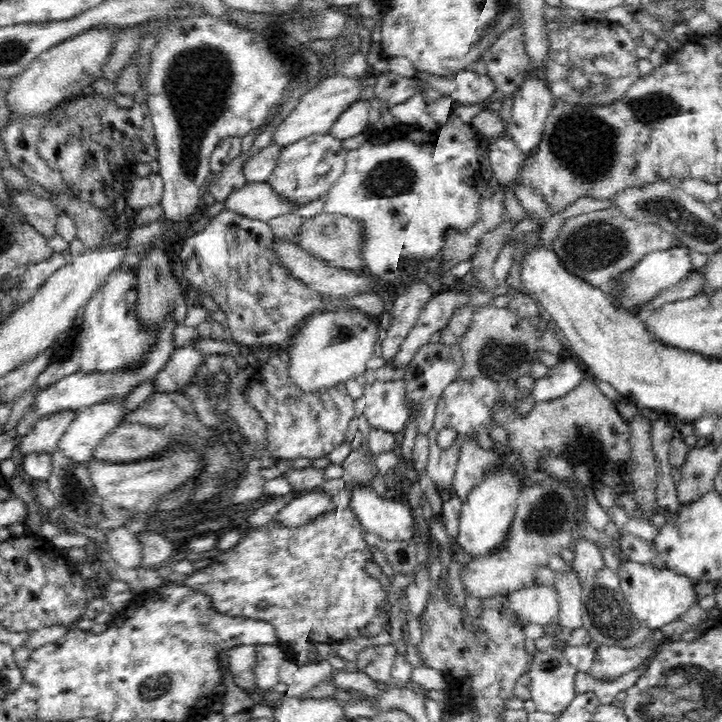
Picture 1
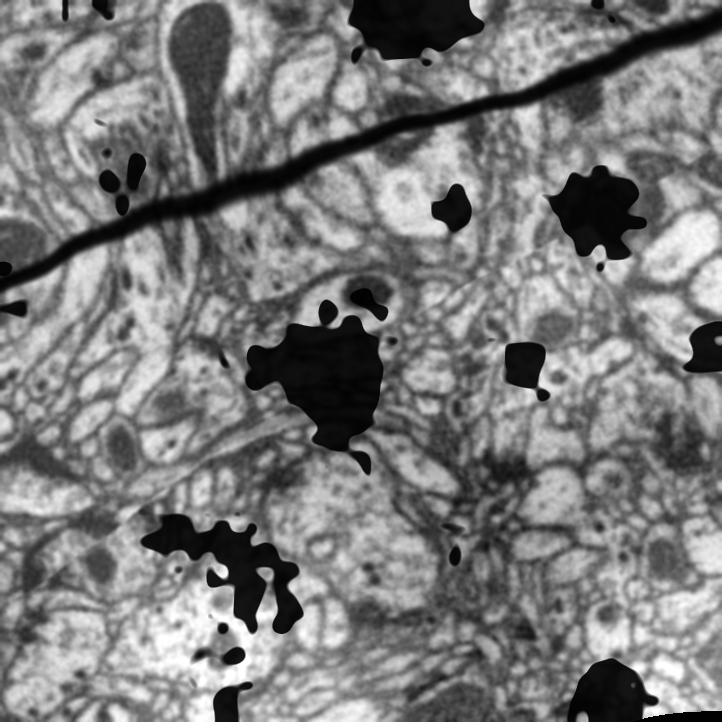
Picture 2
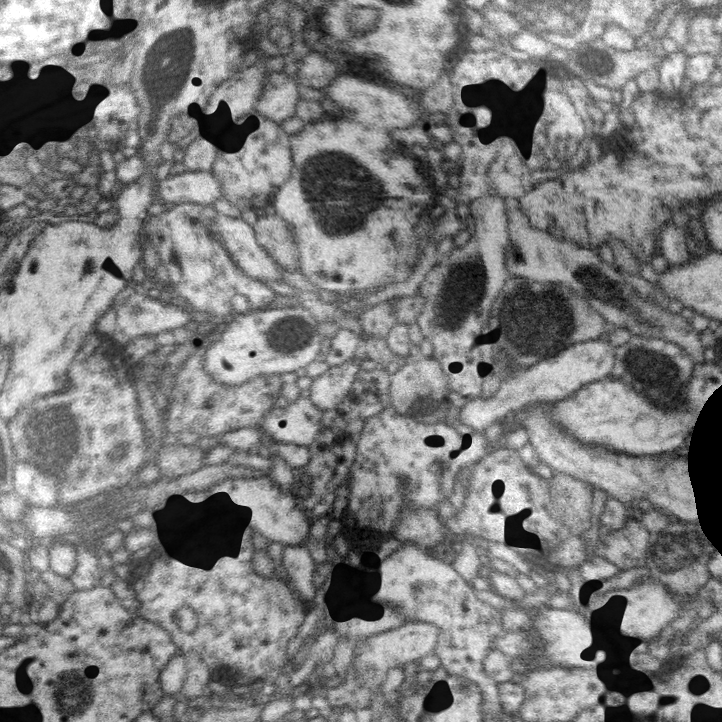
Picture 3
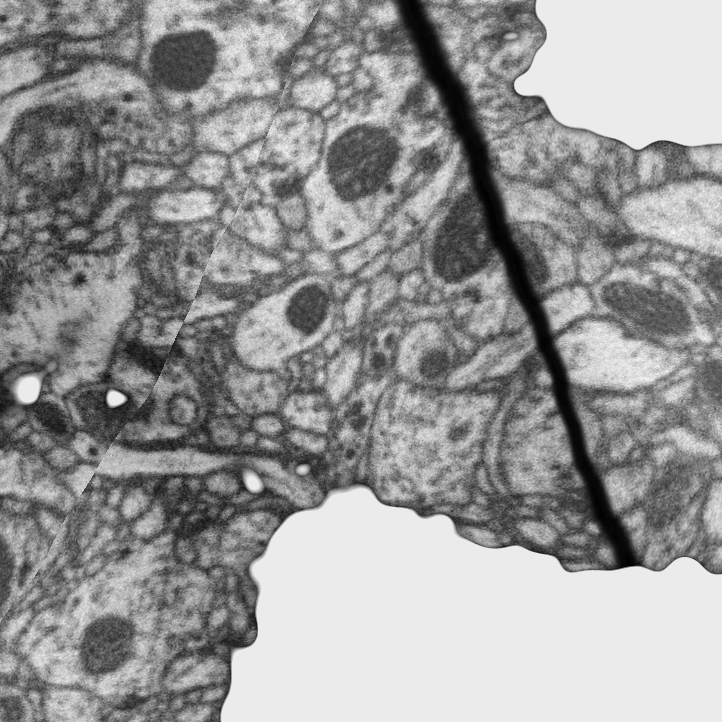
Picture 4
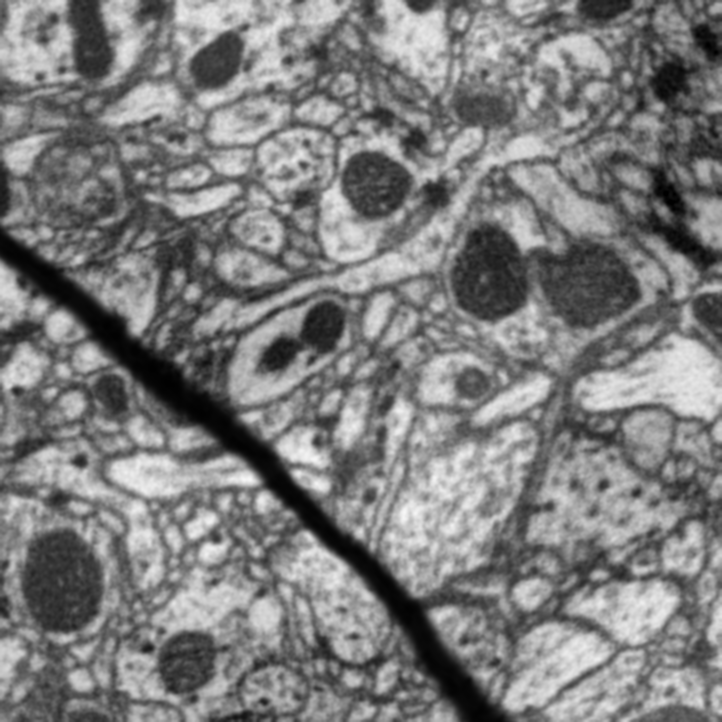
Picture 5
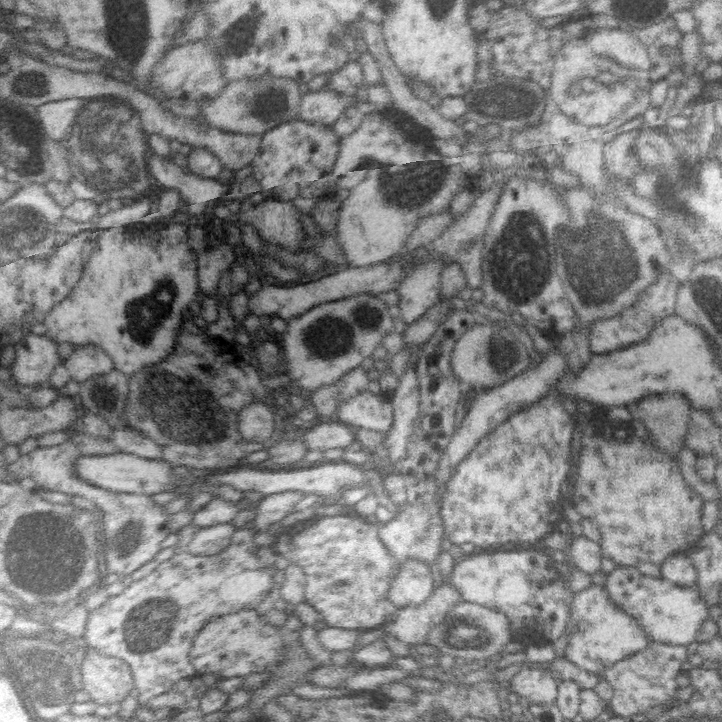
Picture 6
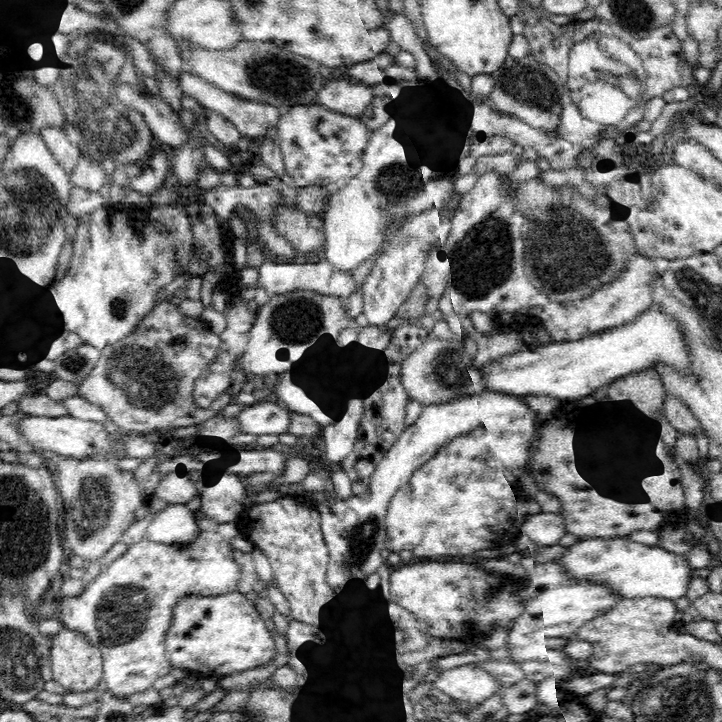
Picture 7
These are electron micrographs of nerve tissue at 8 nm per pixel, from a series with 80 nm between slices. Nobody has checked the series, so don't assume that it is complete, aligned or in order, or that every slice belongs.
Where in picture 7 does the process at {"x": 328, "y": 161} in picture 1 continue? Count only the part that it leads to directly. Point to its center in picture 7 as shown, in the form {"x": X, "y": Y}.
{"x": 322, "y": 147}

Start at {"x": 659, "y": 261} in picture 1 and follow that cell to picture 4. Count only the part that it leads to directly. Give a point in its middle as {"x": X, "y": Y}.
{"x": 503, "y": 358}

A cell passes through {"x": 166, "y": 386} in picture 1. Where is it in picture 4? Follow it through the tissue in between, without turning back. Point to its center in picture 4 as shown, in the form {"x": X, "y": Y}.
{"x": 159, "y": 333}

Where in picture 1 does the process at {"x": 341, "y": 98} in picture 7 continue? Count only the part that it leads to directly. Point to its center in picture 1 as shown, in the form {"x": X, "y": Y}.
{"x": 353, "y": 121}

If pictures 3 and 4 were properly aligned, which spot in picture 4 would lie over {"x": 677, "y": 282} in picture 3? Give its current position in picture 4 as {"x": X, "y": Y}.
{"x": 655, "y": 210}

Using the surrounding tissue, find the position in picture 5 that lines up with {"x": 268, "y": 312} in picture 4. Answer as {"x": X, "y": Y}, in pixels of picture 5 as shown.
{"x": 281, "y": 325}

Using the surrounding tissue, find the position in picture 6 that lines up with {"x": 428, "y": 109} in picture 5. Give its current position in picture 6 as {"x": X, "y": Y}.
{"x": 443, "y": 104}

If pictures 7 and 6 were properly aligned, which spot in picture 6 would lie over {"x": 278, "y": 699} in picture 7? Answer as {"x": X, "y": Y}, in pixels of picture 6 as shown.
{"x": 301, "y": 706}

